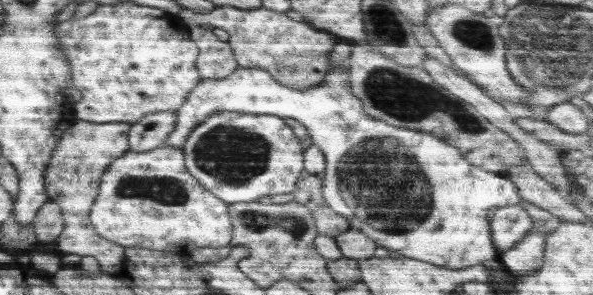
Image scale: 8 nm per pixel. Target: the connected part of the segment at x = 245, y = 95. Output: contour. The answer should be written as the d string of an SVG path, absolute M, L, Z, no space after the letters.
M341 39L337 47L329 53L329 73L321 85L307 87L303 91L281 85L265 69L238 67L225 79L200 79L189 92L183 105L177 110L177 122L173 132L165 138L163 146L182 149L189 133L203 123L207 117L219 111L237 111L255 115L273 115L293 119L302 123L309 132L313 145L317 145L325 156L323 174L323 197L327 205L345 217L352 229L361 231L375 241L377 247L393 251L415 251L413 260L427 261L447 269L465 269L479 265L499 252L492 241L490 217L492 210L505 205L515 205L521 201L519 190L513 181L499 173L485 171L467 161L454 145L437 139L435 135L425 135L393 125L385 125L363 111L361 101L353 95L349 84L349 66L352 45Z

